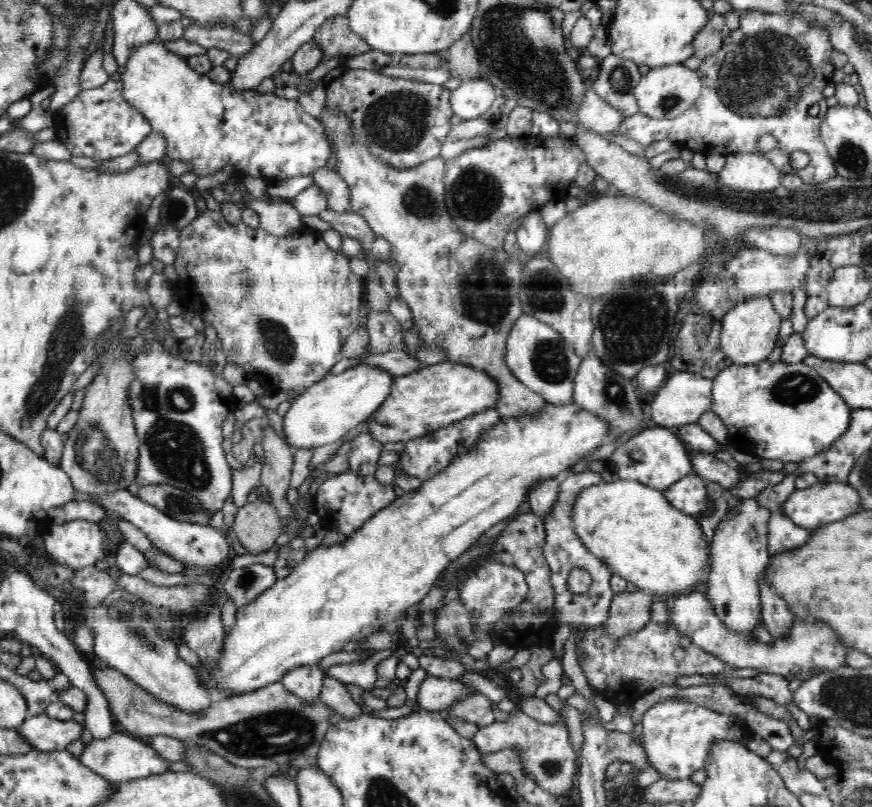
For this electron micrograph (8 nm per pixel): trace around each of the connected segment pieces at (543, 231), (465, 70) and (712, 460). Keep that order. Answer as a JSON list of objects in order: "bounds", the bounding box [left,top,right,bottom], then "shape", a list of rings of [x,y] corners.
[{"bounds":[515,210,549,258],"shape":[[[532,210],[522,225],[515,231],[517,245],[523,250],[525,258],[540,255],[545,249],[549,226],[544,223],[540,212]]]},{"bounds":[446,30,479,80],"shape":[[[470,30],[464,33],[454,44],[451,44],[447,51],[446,69],[451,77],[460,80],[476,78],[479,74],[479,60],[476,47],[472,43]]]},{"bounds":[690,451,746,489],"shape":[[[691,451],[690,461],[694,474],[701,476],[707,482],[718,482],[724,489],[736,488],[746,478],[746,473],[738,471],[735,464],[722,462],[709,452]]]}]

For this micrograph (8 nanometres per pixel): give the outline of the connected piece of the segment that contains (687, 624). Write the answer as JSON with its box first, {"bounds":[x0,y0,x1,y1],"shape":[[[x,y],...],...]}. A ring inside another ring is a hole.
{"bounds":[666,591,846,676],"shape":[[[694,591],[688,595],[669,596],[666,602],[668,614],[672,622],[670,625],[676,628],[684,636],[688,636],[696,646],[709,654],[714,654],[721,662],[731,668],[758,669],[762,674],[776,674],[787,676],[791,673],[802,673],[816,669],[817,674],[832,672],[838,668],[846,668],[846,647],[838,635],[828,629],[824,622],[800,621],[795,617],[794,627],[787,638],[773,638],[773,646],[760,643],[756,638],[746,637],[740,633],[734,633],[726,627],[713,611],[707,596],[704,593]]]}

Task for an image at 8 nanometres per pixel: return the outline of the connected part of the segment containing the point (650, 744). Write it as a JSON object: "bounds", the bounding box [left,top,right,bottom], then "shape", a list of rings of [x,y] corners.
{"bounds":[642,698,754,780],"shape":[[[674,698],[658,702],[642,716],[643,747],[650,767],[662,778],[672,780],[690,779],[690,776],[706,766],[706,758],[718,741],[732,740],[746,745],[754,732],[735,714],[722,714],[710,708]]]}

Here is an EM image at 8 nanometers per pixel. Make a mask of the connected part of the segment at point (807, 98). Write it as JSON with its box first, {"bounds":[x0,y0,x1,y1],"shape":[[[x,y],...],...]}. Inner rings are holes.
{"bounds":[617,9,839,184],"shape":[[[754,9],[741,10],[739,14],[739,27],[724,37],[721,49],[703,59],[695,70],[703,85],[695,106],[676,118],[652,118],[642,113],[626,117],[619,124],[617,134],[638,141],[644,147],[656,141],[668,140],[676,143],[677,149],[688,149],[704,157],[711,153],[721,153],[728,157],[736,152],[757,152],[758,141],[765,134],[769,134],[778,141],[778,146],[777,149],[767,152],[767,156],[783,175],[794,174],[804,184],[820,184],[834,178],[837,176],[836,168],[819,131],[822,119],[829,109],[822,90],[839,76],[831,61],[834,48],[828,39],[828,29],[824,29],[822,23],[812,25],[812,21],[802,15],[766,13]],[[812,104],[819,104],[820,107],[819,114],[814,117],[808,115]],[[796,150],[810,157],[810,164],[806,168],[796,170],[790,165],[790,155]]]}

